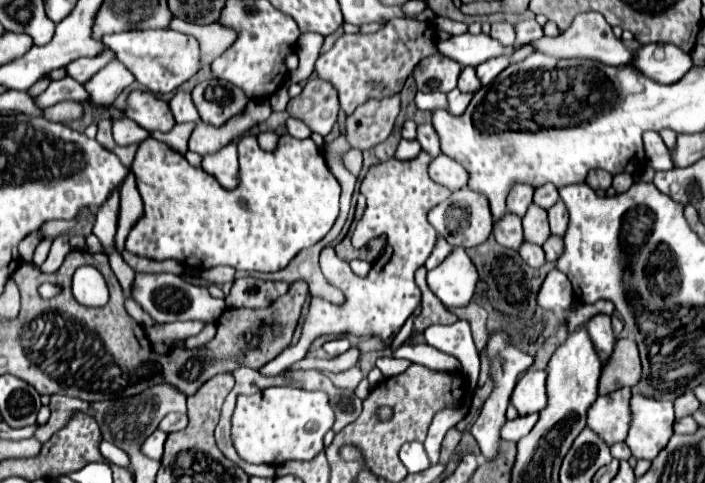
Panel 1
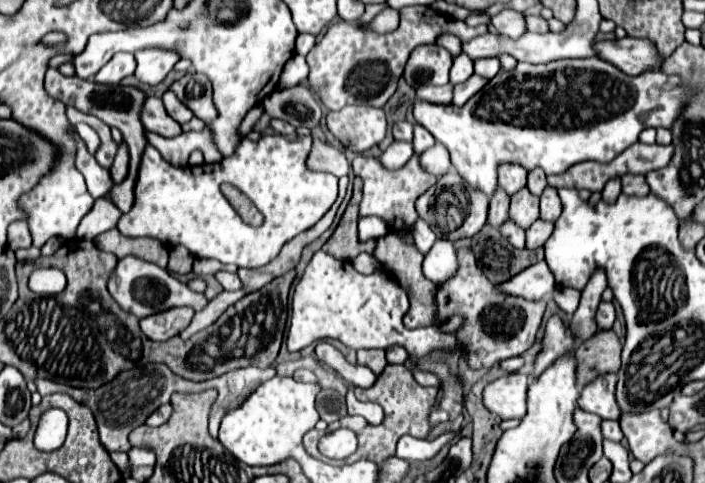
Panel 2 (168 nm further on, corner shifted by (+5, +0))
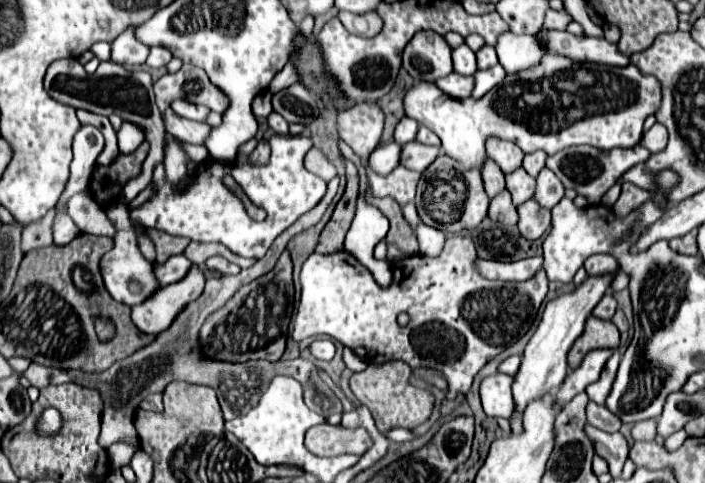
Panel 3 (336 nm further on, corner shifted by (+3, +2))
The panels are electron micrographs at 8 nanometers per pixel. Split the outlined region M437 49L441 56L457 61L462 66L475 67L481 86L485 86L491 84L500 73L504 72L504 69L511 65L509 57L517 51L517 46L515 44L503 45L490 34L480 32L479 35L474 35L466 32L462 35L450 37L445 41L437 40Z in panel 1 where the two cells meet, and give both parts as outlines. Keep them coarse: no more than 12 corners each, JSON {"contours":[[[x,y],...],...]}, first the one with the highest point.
{"contours":[[[466,32],[437,40],[441,56],[476,68],[511,57],[517,46],[490,34]],[[499,56],[475,68],[481,86],[489,85],[511,65]]]}

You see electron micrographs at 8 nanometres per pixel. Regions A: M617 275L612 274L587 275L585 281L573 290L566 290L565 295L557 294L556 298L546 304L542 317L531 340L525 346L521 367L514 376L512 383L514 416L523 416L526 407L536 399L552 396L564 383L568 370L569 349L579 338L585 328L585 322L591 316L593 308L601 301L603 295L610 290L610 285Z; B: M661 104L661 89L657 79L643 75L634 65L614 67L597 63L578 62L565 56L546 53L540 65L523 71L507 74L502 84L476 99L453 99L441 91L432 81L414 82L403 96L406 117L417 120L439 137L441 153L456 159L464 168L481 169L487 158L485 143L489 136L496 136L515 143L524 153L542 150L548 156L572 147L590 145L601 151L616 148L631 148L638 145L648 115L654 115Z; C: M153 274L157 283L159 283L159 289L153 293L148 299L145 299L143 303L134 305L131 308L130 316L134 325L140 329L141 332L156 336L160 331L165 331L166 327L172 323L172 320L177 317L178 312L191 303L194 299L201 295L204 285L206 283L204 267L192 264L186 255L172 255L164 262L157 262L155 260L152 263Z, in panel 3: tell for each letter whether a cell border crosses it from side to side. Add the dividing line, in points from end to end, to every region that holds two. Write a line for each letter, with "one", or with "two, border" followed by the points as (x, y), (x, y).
A: one
B: one
C: two, border (191, 263), (187, 272), (179, 280), (159, 286)

